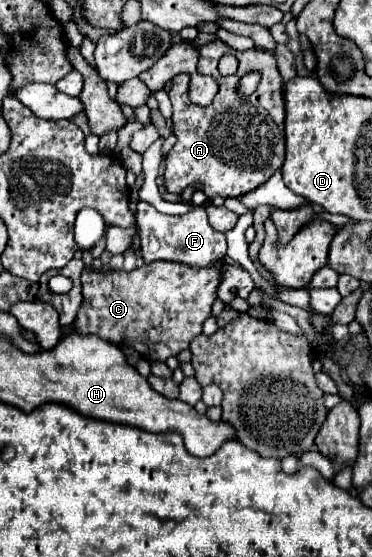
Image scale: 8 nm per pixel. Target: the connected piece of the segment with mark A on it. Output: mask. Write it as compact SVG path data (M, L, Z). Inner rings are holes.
M220 40L208 42L200 48L198 74L214 76L220 90L210 106L198 106L198 104L190 102L190 98L188 98L190 76L178 74L176 78L172 78L170 102L172 102L172 110L174 110L172 118L176 124L174 136L178 138L178 142L174 144L174 148L170 150L170 154L166 158L166 170L164 170L166 188L168 188L168 192L180 194L186 186L198 182L204 186L204 192L210 198L214 198L214 196L222 196L222 198L234 196L236 198L236 196L264 184L274 174L274 170L280 168L284 162L284 98L282 98L284 80L278 72L274 54L270 54L266 50L258 50L258 48L238 52ZM224 54L232 54L240 60L238 72L234 76L220 76L220 72L218 72L218 60ZM252 70L258 70L262 74L260 86L256 88L252 98L248 98L246 102L238 100L238 96L236 96L238 80ZM242 106L252 106L252 112L246 116L248 122L236 124L234 118L236 116L240 118L238 108L242 108ZM224 120L228 122L226 126L220 124Z

